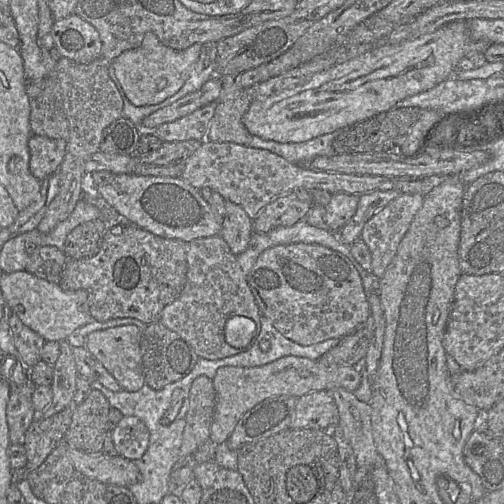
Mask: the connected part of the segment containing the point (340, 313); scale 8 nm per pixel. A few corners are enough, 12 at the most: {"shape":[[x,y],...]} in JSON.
{"shape":[[318,244],[277,245],[247,280],[303,346],[370,317],[362,279]]}

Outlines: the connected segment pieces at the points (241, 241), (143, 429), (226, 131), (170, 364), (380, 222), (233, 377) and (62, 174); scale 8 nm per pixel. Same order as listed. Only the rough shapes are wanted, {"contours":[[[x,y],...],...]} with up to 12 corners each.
{"contours":[[[225,201],[219,235],[236,256],[246,250],[253,219]],[[123,416],[112,437],[118,454],[140,459],[149,430],[136,416]],[[239,74],[221,75],[222,91],[207,140],[248,144],[242,119],[251,100]],[[161,321],[140,339],[145,384],[185,377],[199,356]],[[400,194],[365,224],[360,239],[380,280],[396,255],[421,194]],[[285,356],[222,366],[210,440],[225,443],[261,401],[355,391],[354,366]],[[103,56],[63,57],[54,74],[70,136],[60,190],[36,228],[50,233],[82,199],[85,162],[123,117]]]}

